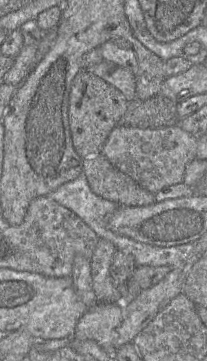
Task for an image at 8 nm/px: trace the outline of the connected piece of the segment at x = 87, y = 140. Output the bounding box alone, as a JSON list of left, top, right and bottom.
[69,70,129,158]

